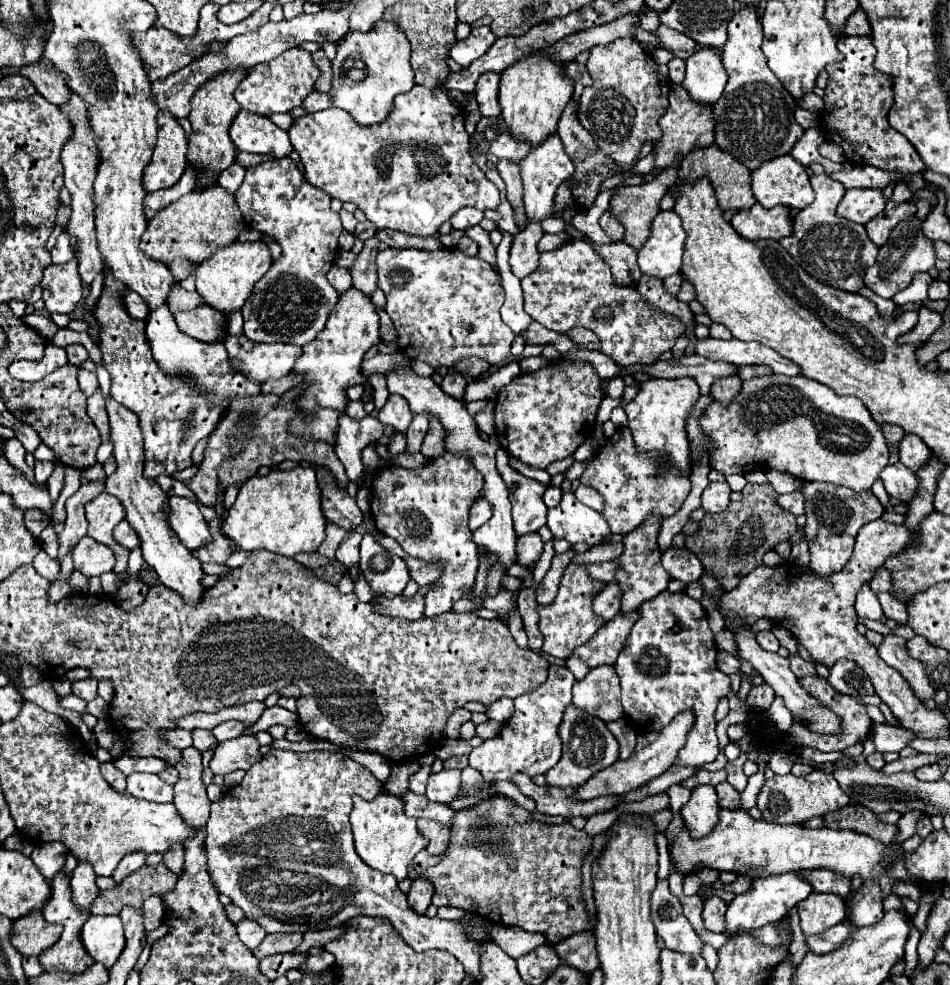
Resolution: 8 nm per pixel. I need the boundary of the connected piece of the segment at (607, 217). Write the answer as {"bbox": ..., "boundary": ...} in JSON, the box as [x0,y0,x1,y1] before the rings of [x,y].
{"bbox":[599,212,623,242],"boundary":[[[605,212],[601,218],[599,218],[599,224],[601,224],[601,228],[605,230],[605,234],[613,240],[613,242],[617,242],[617,240],[623,240],[623,224],[619,224],[615,218],[611,218],[611,214],[609,212]]]}

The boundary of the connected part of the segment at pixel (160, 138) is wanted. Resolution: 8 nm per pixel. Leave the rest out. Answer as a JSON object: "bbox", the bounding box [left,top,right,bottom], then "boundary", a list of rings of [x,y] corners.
{"bbox":[143,112,187,192],"boundary":[[[159,112],[157,124],[157,144],[143,170],[143,188],[147,192],[171,188],[187,168],[187,136],[179,122],[169,112]]]}

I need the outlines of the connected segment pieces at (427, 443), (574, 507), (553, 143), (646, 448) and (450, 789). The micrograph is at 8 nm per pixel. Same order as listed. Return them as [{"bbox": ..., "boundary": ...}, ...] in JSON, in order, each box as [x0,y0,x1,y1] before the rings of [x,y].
[{"bbox":[421,418,445,460],"boundary":[[[433,418],[433,420],[429,420],[429,430],[427,430],[427,436],[423,440],[421,454],[433,460],[433,458],[441,456],[443,452],[445,452],[443,450],[443,430],[441,430],[441,424]]]},{"bbox":[547,492,611,546],"boundary":[[[565,492],[561,504],[547,512],[547,528],[555,538],[565,538],[571,544],[587,542],[589,546],[601,544],[611,534],[603,516],[581,504],[573,492]]]},{"bbox":[519,134,575,222],"boundary":[[[553,134],[551,138],[547,138],[545,144],[541,144],[535,152],[531,152],[525,160],[521,160],[519,166],[521,166],[523,186],[525,186],[527,218],[535,220],[535,222],[543,222],[545,218],[551,218],[553,216],[553,204],[555,204],[555,192],[557,192],[561,182],[565,182],[573,176],[573,168],[575,168],[573,162],[569,160],[569,156],[565,154],[559,136]]]},{"bbox":[625,378,701,476],"boundary":[[[691,378],[643,382],[637,396],[625,406],[637,452],[663,452],[665,460],[671,466],[675,466],[683,476],[689,476],[691,450],[689,450],[689,438],[687,438],[685,426],[699,398],[701,398],[699,386]]]},{"bbox":[425,769,460,804],"boundary":[[[443,769],[439,774],[431,774],[425,796],[429,800],[449,804],[453,798],[459,796],[460,774],[460,770],[457,769]]]}]

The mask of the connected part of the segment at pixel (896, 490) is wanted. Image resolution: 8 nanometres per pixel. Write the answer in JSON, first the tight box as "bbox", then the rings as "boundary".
{"bbox":[879,462,919,502],"boundary":[[[897,462],[897,464],[885,466],[879,478],[883,480],[885,490],[891,498],[897,498],[901,502],[909,502],[915,496],[919,480],[917,480],[915,472],[909,472],[909,468],[905,468],[905,464]]]}

